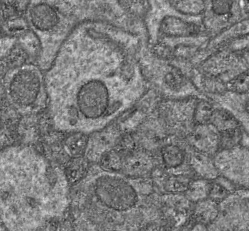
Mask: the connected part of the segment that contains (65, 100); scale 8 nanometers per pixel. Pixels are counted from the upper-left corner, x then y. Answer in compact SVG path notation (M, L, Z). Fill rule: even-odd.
M84 21L76 25L62 43L52 67L43 74L48 96L46 111L52 126L64 134L80 132L86 136L100 131L130 109L145 93L148 82L136 59L136 36L104 21Z

